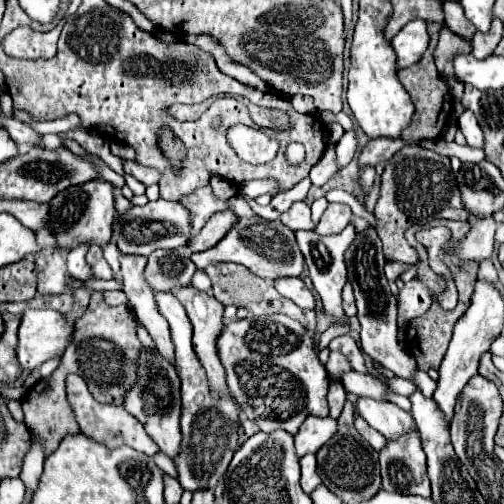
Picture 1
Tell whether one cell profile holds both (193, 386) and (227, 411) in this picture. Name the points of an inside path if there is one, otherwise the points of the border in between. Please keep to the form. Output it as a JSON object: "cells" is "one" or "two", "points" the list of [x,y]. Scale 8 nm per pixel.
{"cells":"one","points":[[207,400]]}

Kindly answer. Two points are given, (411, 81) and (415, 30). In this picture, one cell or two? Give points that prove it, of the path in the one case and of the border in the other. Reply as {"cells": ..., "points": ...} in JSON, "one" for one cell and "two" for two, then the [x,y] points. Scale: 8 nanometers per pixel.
{"cells":"two","points":[[397,70],[411,67],[422,58],[424,51],[426,51],[429,45],[429,33],[426,22]]}

